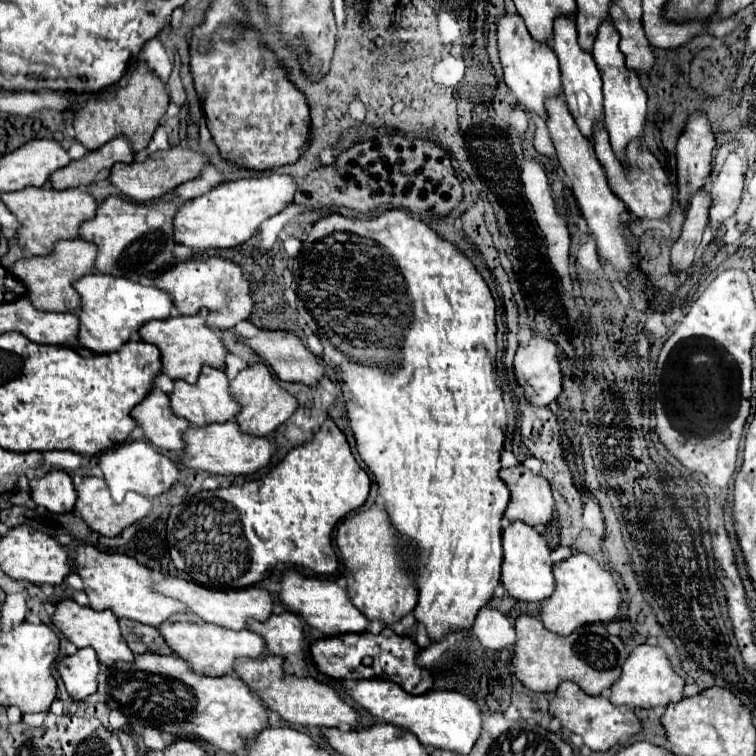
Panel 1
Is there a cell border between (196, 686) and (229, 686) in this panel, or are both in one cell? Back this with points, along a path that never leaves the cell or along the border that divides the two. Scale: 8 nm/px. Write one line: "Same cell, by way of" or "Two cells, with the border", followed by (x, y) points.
Same cell, by way of (214, 693)

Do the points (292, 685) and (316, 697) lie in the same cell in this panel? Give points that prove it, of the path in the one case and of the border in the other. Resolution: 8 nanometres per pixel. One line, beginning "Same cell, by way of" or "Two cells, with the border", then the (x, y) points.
Same cell, by way of (305, 693)

